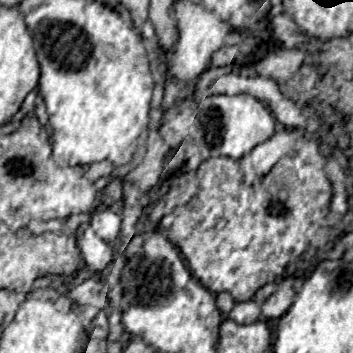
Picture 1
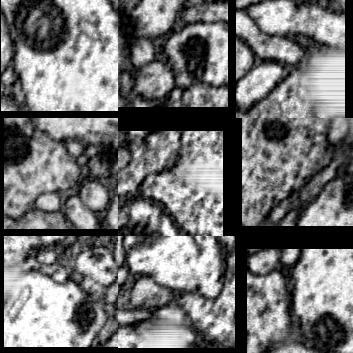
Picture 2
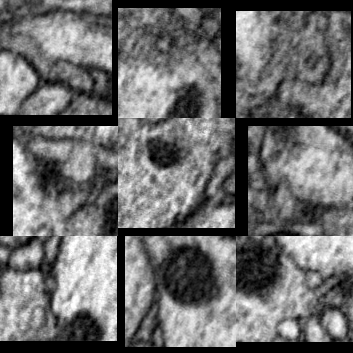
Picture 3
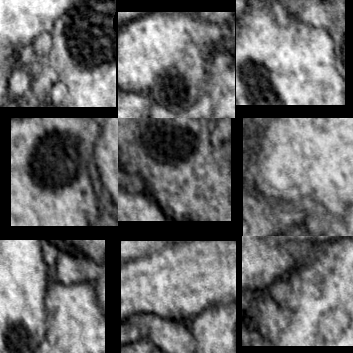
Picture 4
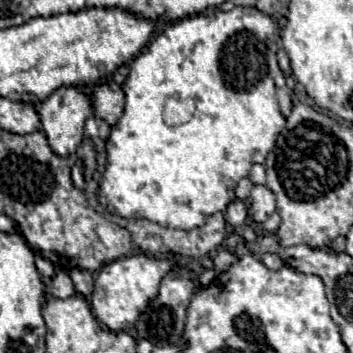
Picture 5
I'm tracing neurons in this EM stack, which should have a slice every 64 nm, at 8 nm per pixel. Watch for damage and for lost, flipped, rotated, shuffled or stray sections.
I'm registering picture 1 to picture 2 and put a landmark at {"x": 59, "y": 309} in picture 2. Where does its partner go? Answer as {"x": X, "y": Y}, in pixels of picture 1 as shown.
{"x": 61, "y": 333}

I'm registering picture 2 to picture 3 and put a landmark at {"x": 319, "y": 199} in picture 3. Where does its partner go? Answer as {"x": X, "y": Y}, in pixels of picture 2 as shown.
{"x": 184, "y": 283}

